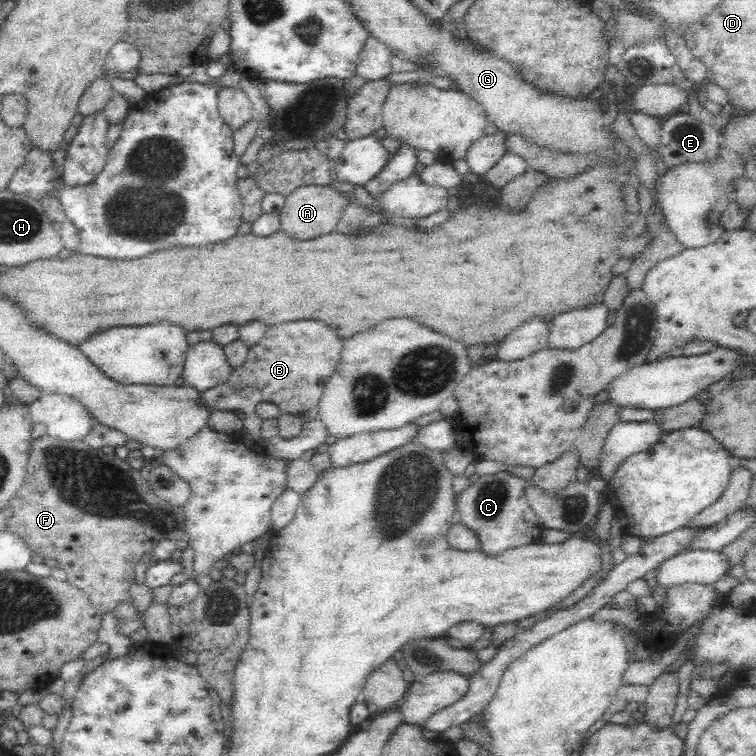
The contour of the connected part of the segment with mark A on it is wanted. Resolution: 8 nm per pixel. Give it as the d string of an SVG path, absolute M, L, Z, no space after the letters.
M297 186L287 197L278 213L280 231L296 240L310 240L337 230L341 210L350 196L338 191L334 186Z

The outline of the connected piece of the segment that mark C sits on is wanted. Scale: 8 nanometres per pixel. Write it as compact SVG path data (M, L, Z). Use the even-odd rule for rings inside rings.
M504 469L496 474L479 476L475 483L464 489L455 500L460 512L460 523L468 526L479 537L482 552L500 554L516 546L538 542L542 529L538 514L526 497L531 479L516 476Z

